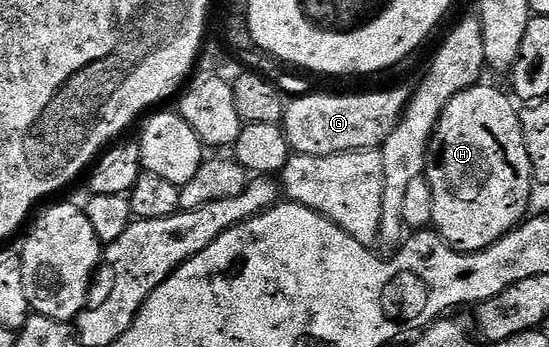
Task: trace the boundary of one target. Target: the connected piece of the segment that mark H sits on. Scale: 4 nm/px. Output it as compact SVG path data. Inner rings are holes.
M485 83L472 84L447 102L429 139L429 153L425 159L424 177L431 186L433 199L432 227L442 240L446 240L458 252L483 250L522 223L527 216L529 188L533 184L531 162L523 144L519 108L516 108L518 105L508 91L500 92Z

